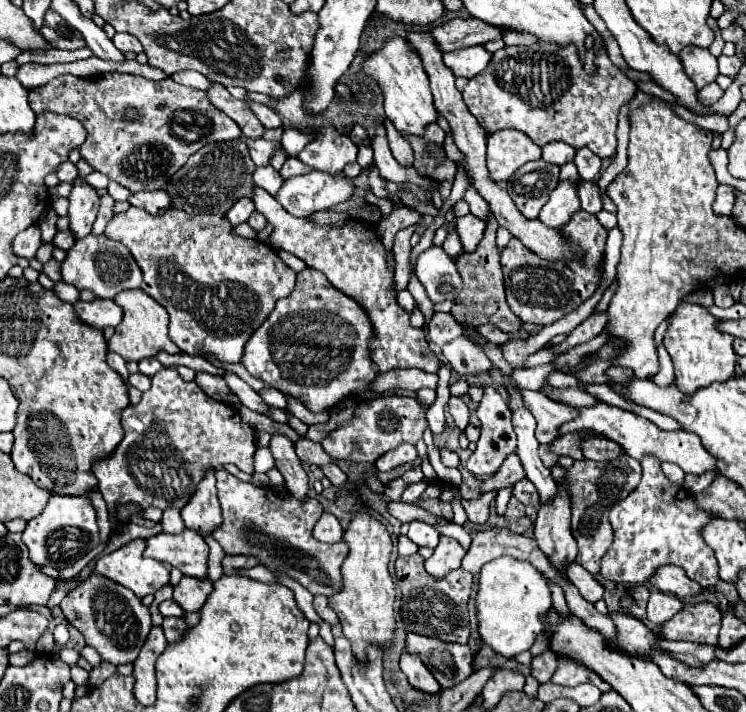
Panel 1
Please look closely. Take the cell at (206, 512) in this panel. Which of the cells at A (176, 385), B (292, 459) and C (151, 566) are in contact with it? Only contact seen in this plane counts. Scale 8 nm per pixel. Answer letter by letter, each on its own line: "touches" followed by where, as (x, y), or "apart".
A: touches (196, 486)
B: apart
C: apart

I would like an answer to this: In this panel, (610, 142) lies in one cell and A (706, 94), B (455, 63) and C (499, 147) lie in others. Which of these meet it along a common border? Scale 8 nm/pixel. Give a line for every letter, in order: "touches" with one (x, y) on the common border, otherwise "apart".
A: apart
B: touches (484, 68)
C: touches (521, 132)

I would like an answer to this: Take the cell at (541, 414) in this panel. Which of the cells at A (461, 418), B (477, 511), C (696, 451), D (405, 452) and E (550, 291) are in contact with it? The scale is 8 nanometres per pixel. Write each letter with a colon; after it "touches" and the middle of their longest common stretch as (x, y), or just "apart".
A: apart
B: apart
C: touches (568, 420)
D: apart
E: apart

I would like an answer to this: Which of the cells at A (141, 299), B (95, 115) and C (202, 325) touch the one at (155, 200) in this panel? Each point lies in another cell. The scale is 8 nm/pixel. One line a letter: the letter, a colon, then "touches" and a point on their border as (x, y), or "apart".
A: apart
B: touches (148, 189)
C: touches (149, 212)

